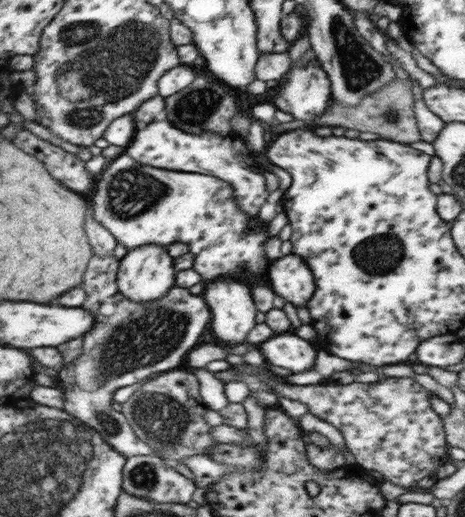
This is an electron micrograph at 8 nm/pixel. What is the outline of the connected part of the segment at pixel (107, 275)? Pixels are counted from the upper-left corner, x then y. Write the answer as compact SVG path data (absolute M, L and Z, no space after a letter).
M107 255L107 257L91 257L87 267L85 277L83 279L83 291L85 291L85 301L83 305L79 307L85 307L87 311L93 311L93 319L95 329L91 329L91 335L85 335L85 353L81 353L71 359L69 365L62 365L56 368L57 379L59 379L59 385L57 387L65 387L61 389L63 392L63 411L70 413L73 417L83 420L83 423L87 423L92 430L95 430L102 439L102 442L111 444L111 447L115 448L115 451L119 451L121 455L127 457L133 457L133 455L149 455L153 452L153 449L143 443L143 440L139 439L137 433L135 433L129 426L129 421L121 413L118 413L110 408L111 402L114 401L114 393L119 387L125 387L125 385L131 385L137 383L153 373L161 373L161 371L169 371L169 369L175 369L185 353L197 343L197 339L201 337L203 329L207 327L209 323L209 310L208 305L205 305L206 300L201 299L199 294L191 295L187 288L181 289L181 287L171 287L170 291L167 291L167 299L155 299L155 301L147 301L147 303L135 303L131 299L127 299L118 290L117 286L117 263L118 261L113 255Z

